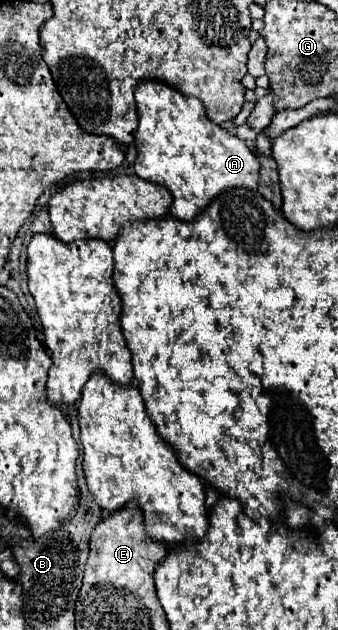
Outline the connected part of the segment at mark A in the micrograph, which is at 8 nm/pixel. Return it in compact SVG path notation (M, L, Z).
M158 80L140 82L134 96L140 118L136 130L138 158L134 172L172 192L172 218L192 222L218 194L230 188L258 188L260 162L256 152L222 126L210 122L198 98L188 98Z

